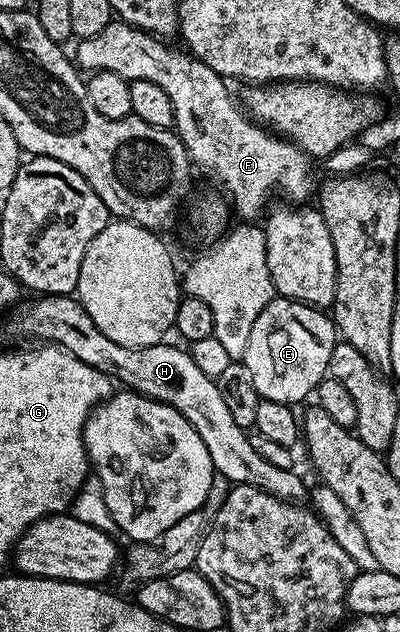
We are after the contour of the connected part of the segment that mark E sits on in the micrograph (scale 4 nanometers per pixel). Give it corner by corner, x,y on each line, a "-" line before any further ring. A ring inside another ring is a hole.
275,297
264,306
263,312
253,322
252,333
249,334
247,351
241,358
248,373
252,373
252,385
256,385
259,399
280,401
291,405
305,404
306,398
313,396
321,379
327,378
330,369
332,349
340,341
334,320
325,310
312,307
309,303
301,303
295,299

